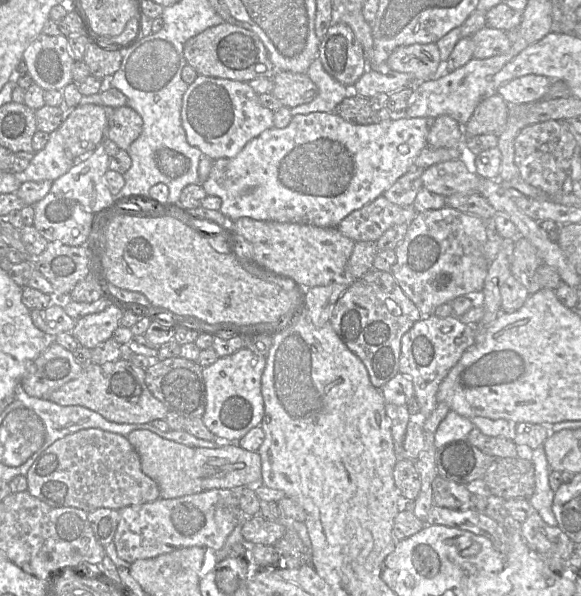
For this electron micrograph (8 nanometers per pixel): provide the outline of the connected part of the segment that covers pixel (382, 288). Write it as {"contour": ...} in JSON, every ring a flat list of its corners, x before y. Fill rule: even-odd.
{"contour":[[371,269,337,300,329,323,364,364,372,385,381,390,399,372,402,336,421,318,419,309,402,291,391,272]]}

